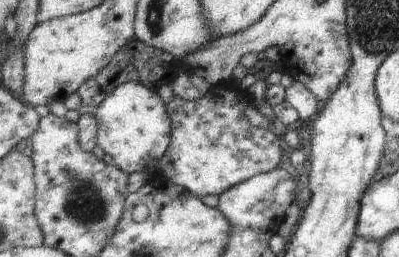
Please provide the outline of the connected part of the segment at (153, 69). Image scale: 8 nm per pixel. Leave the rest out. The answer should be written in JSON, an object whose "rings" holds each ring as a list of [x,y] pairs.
{"rings":[[[139,38],[133,39],[133,43],[129,43],[129,47],[119,51],[113,61],[109,63],[101,73],[90,78],[87,82],[79,87],[79,95],[83,99],[83,103],[87,106],[96,108],[101,105],[113,91],[127,82],[139,82],[152,88],[153,91],[159,91],[163,83],[170,80],[181,71],[180,62],[167,51],[157,49],[156,47],[147,45]]]}

